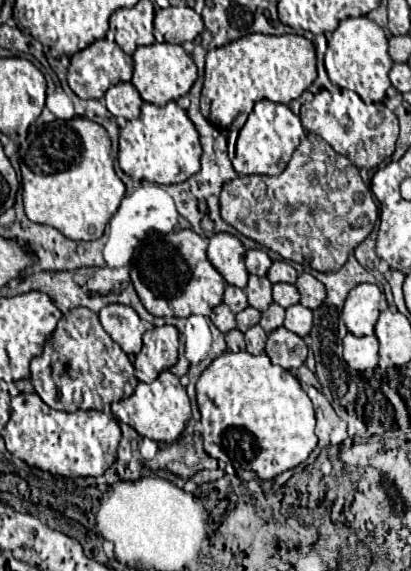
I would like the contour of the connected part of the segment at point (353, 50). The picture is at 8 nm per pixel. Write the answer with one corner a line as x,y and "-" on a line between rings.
368,17
344,19
332,33
324,56
324,65
330,81
343,89
358,93
364,103
376,103
386,97
386,89
392,85
388,71
394,61
388,55
388,39
384,29

